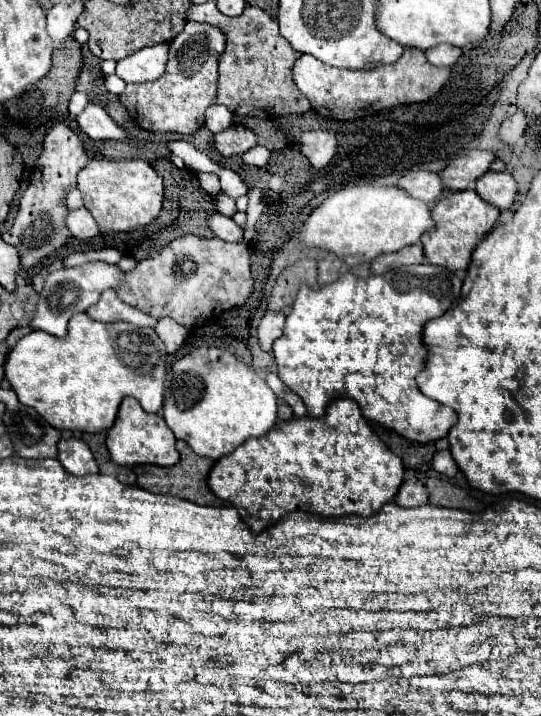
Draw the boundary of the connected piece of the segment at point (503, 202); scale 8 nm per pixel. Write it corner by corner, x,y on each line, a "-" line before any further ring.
489,170
477,180
475,190
485,202
497,206
499,210
511,208
517,194
513,176
509,172
493,172
493,170

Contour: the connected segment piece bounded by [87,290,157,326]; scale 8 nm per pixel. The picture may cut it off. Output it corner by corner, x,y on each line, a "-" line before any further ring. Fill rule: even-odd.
105,290
101,294
99,302
87,310
87,314
89,314
89,318
105,322
105,324
113,324
119,320
125,320
125,322
131,322
137,326
155,326
157,324
157,320
153,316
147,316
141,310
121,302
117,298
115,290

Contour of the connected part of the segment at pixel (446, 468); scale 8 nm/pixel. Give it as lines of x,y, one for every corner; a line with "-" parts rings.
441,450
433,456
433,468
445,476
455,476
457,474
457,464
453,462
453,456
449,450

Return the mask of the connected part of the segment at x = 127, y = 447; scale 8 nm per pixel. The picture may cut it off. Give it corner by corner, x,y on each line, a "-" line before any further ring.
123,398
119,406
117,420
113,428
107,432
107,450
111,460
121,466
135,466
135,464
157,464
157,466
173,466
179,460
179,452
175,448
175,436
165,424
159,414
145,412
135,398

